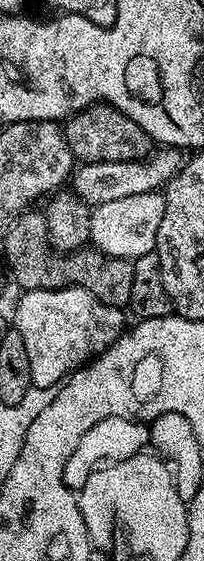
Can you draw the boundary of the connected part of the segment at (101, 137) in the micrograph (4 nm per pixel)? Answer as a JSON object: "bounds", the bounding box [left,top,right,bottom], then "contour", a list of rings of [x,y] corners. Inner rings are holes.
{"bounds":[63,103,154,163],"contour":[[[93,103],[78,111],[73,117],[63,122],[64,138],[70,147],[73,158],[77,162],[90,163],[118,163],[119,161],[143,161],[152,156],[154,142],[134,119],[122,115],[112,105]]]}

